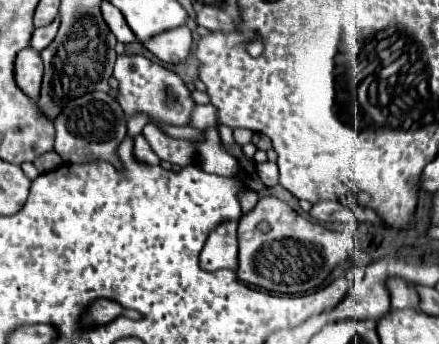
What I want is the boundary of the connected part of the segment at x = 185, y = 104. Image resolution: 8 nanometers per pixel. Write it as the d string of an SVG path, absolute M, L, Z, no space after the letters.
M119 56L115 64L113 76L119 80L119 98L117 102L121 104L123 112L127 116L135 112L143 112L153 116L159 124L173 124L173 126L187 126L187 118L195 106L191 92L187 90L185 82L159 66L157 62L151 62L145 56Z

